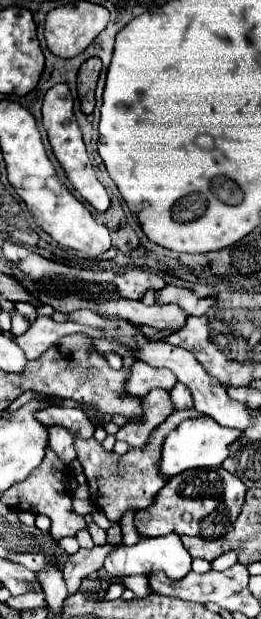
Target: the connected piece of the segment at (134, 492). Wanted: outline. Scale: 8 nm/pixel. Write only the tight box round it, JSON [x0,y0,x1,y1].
[75,409,195,523]

